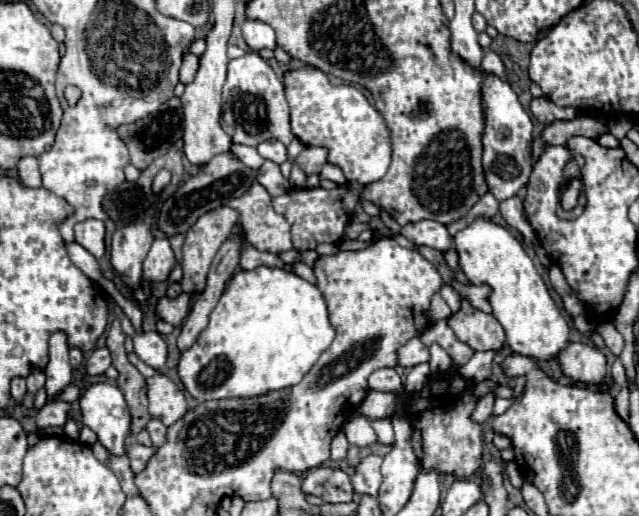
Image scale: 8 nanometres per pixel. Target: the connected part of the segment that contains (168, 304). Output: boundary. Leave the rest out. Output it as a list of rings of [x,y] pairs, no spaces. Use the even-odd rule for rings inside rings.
[[[182,293],[182,295],[174,297],[174,299],[170,299],[166,295],[160,297],[158,305],[156,305],[158,319],[162,319],[162,321],[174,325],[174,327],[178,327],[186,319],[186,311],[190,309],[192,297],[196,297],[196,295],[194,293]]]

